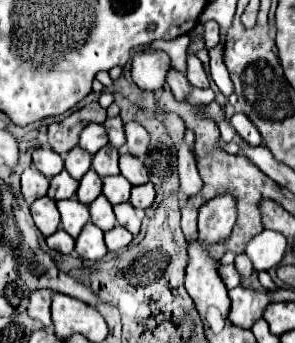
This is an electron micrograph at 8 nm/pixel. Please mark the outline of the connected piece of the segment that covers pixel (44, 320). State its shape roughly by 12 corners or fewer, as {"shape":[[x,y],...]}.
{"shape":[[51,290],[29,296],[27,314],[51,326]]}

